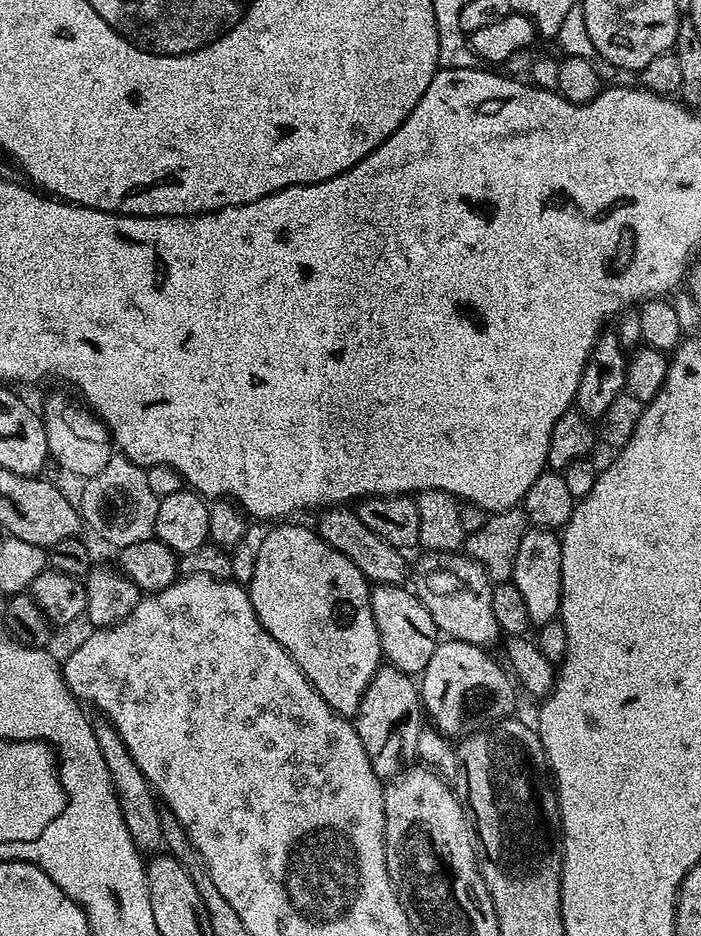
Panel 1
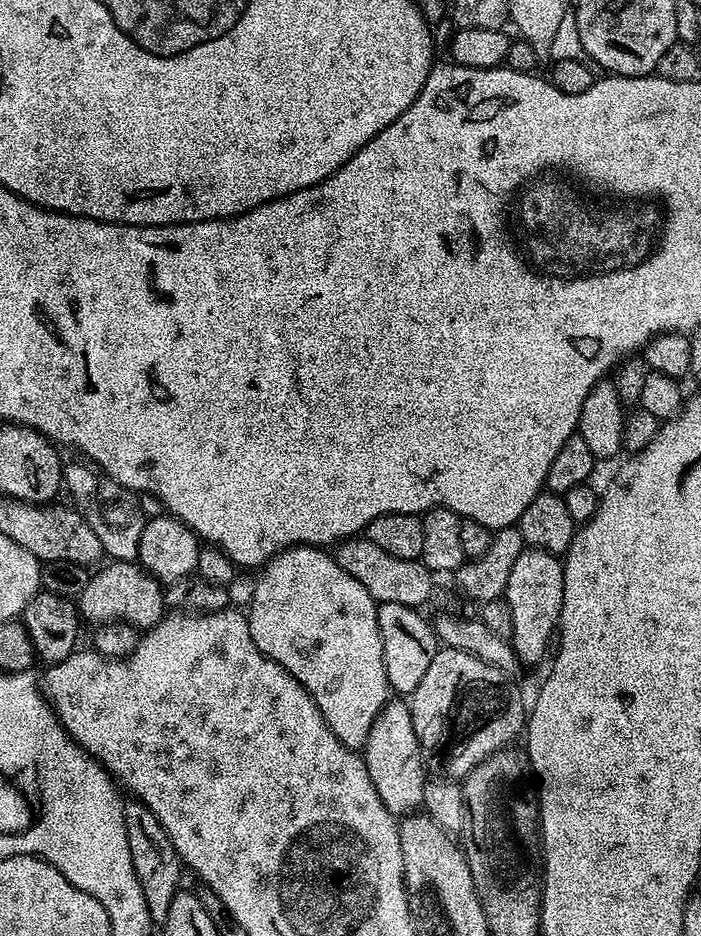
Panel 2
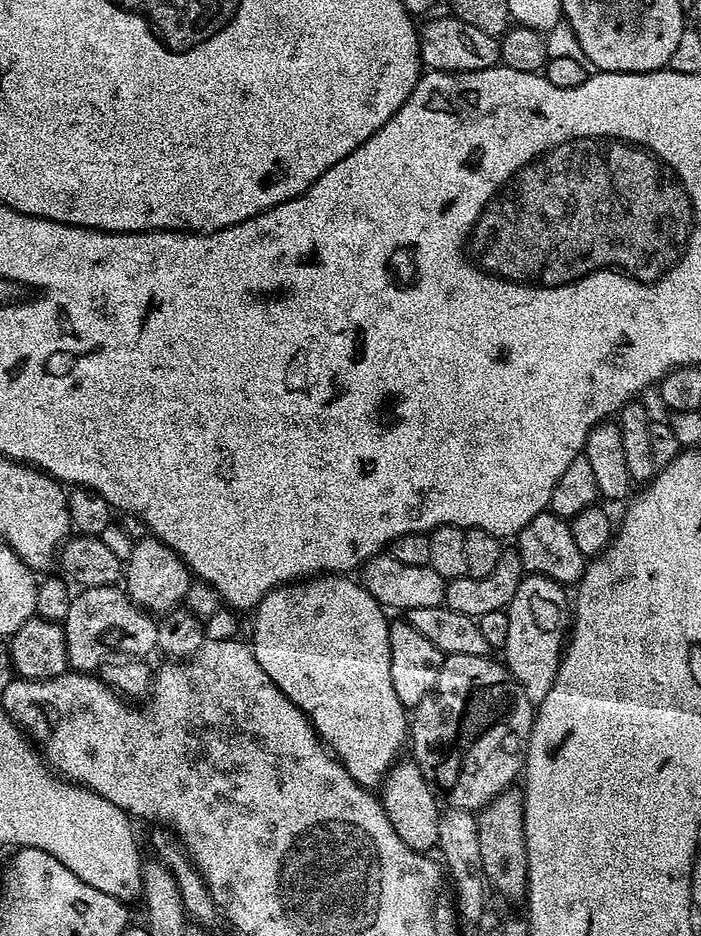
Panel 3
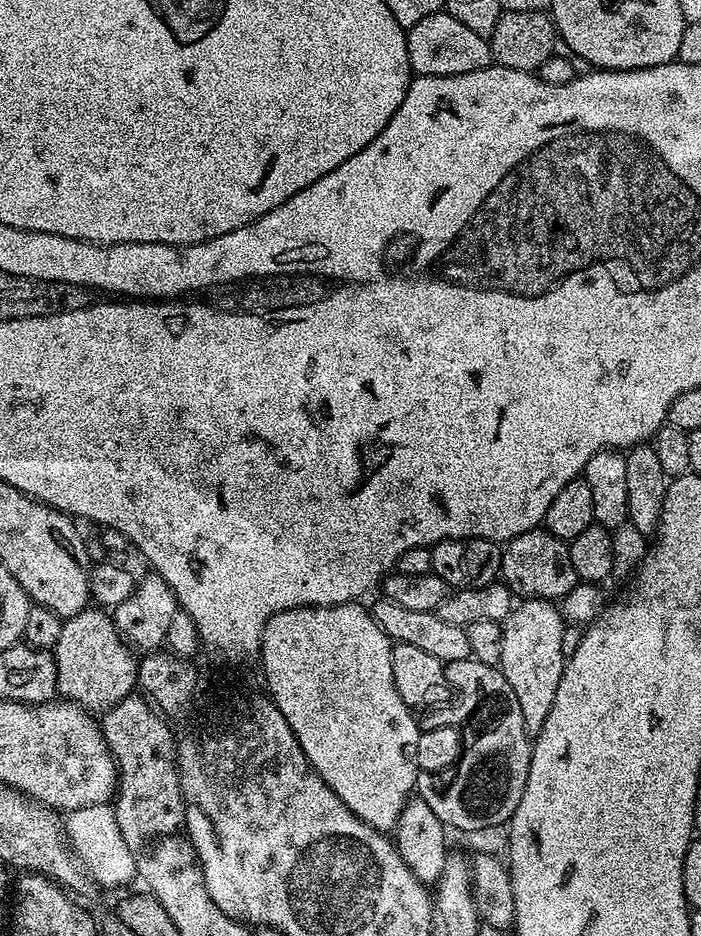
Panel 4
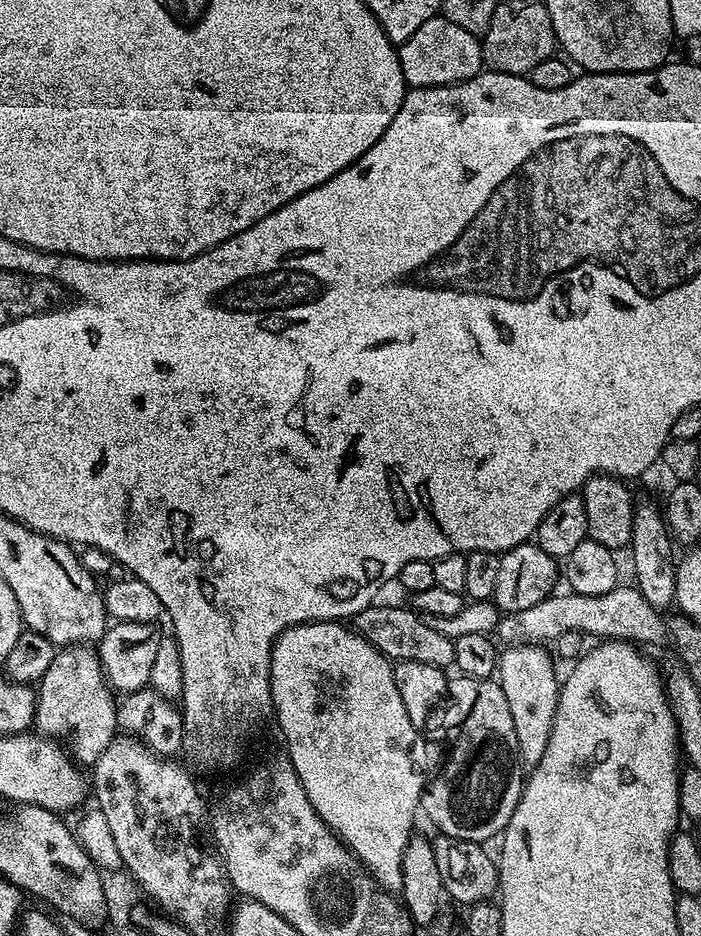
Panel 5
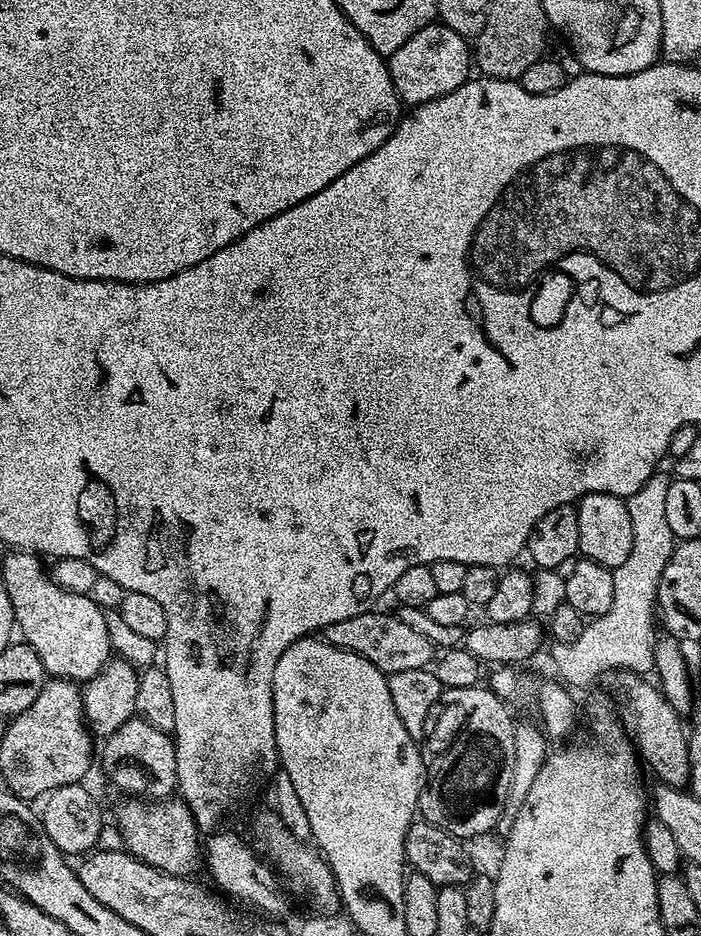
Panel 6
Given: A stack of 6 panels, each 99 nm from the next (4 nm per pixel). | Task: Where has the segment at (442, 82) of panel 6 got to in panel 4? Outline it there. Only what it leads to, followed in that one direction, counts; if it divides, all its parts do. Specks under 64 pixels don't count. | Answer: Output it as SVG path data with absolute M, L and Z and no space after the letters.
M447 10L422 18L407 29L410 66L416 76L457 76L493 67L492 45L482 34L474 34Z

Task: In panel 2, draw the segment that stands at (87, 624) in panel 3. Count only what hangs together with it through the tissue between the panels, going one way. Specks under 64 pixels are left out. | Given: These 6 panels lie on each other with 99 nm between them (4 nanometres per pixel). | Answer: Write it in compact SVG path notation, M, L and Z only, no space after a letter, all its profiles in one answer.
M115 560L106 563L101 572L93 571L78 597L78 612L92 626L105 622L123 622L137 630L147 630L166 614L164 588L161 581L147 572L138 562Z

